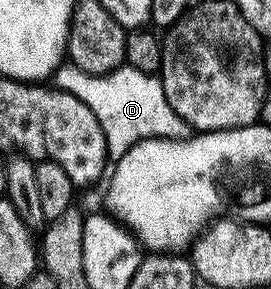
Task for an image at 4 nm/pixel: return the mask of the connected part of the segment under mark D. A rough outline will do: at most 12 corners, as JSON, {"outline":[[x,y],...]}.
{"outline":[[121,66],[58,80],[94,112],[109,157],[190,125],[159,75]]}

